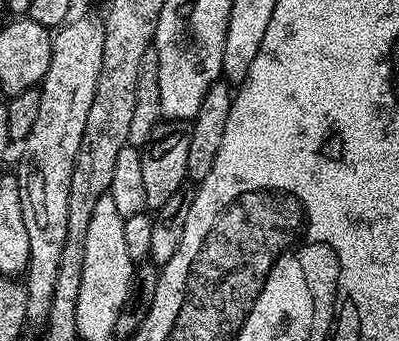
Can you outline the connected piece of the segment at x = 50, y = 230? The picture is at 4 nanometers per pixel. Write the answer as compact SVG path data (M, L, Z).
M82 16L79 20L71 19L53 33L54 45L52 46L52 62L48 62L48 74L42 79L38 88L40 94L40 111L36 113L36 122L28 133L28 138L21 141L22 161L16 167L16 175L20 182L20 206L24 206L24 222L28 233L28 266L24 273L24 283L28 302L26 303L26 319L31 325L45 325L50 311L52 310L52 292L56 290L56 274L60 270L60 258L64 254L64 242L68 242L68 190L72 186L72 170L76 166L76 154L80 154L80 138L84 138L84 122L88 122L88 110L92 106L92 98L96 98L96 82L100 82L100 62L104 62L104 34L105 23L94 16Z

